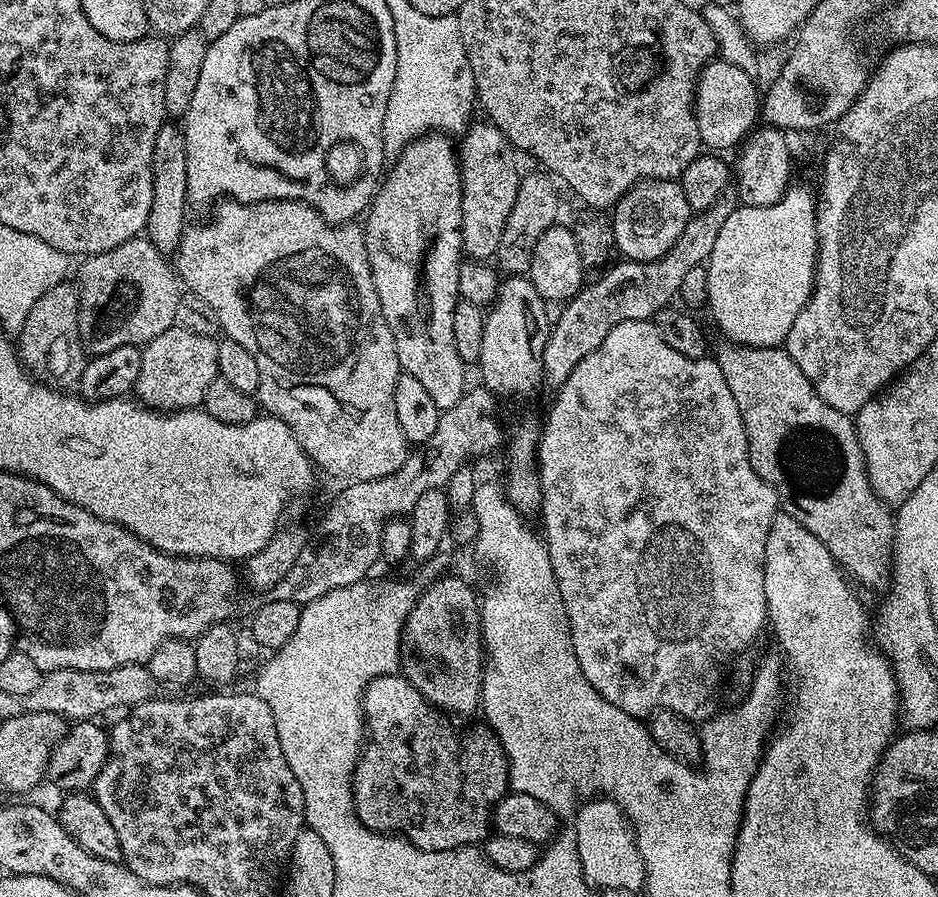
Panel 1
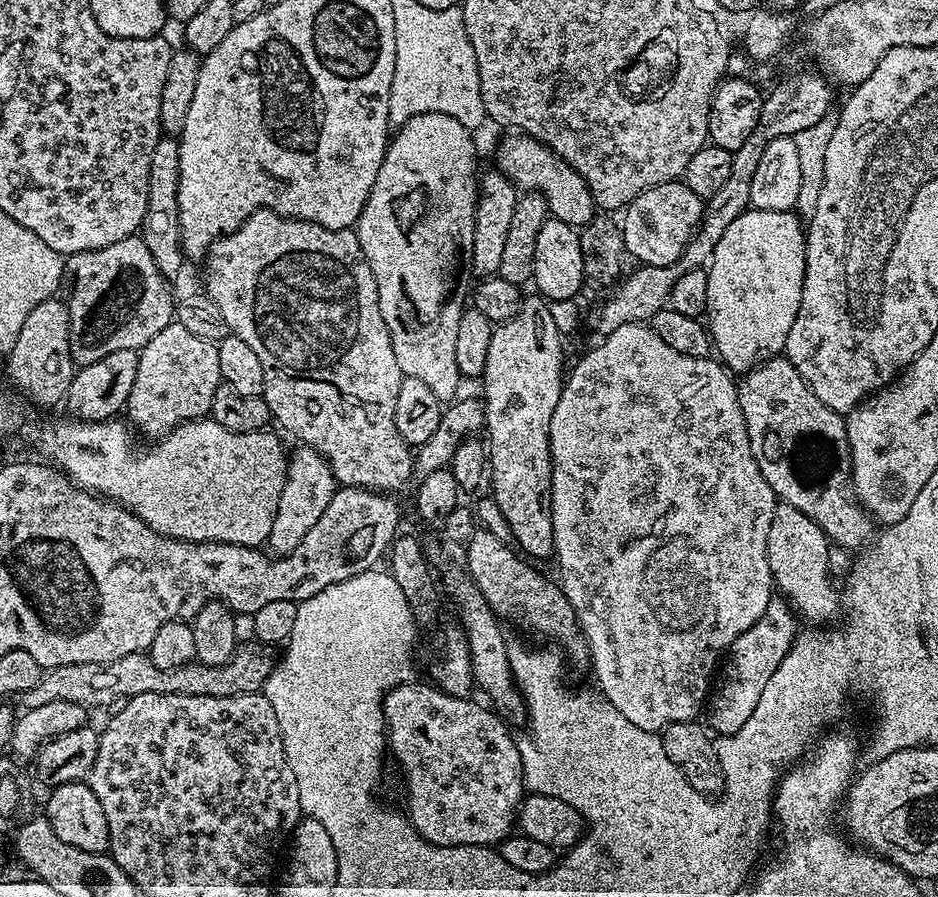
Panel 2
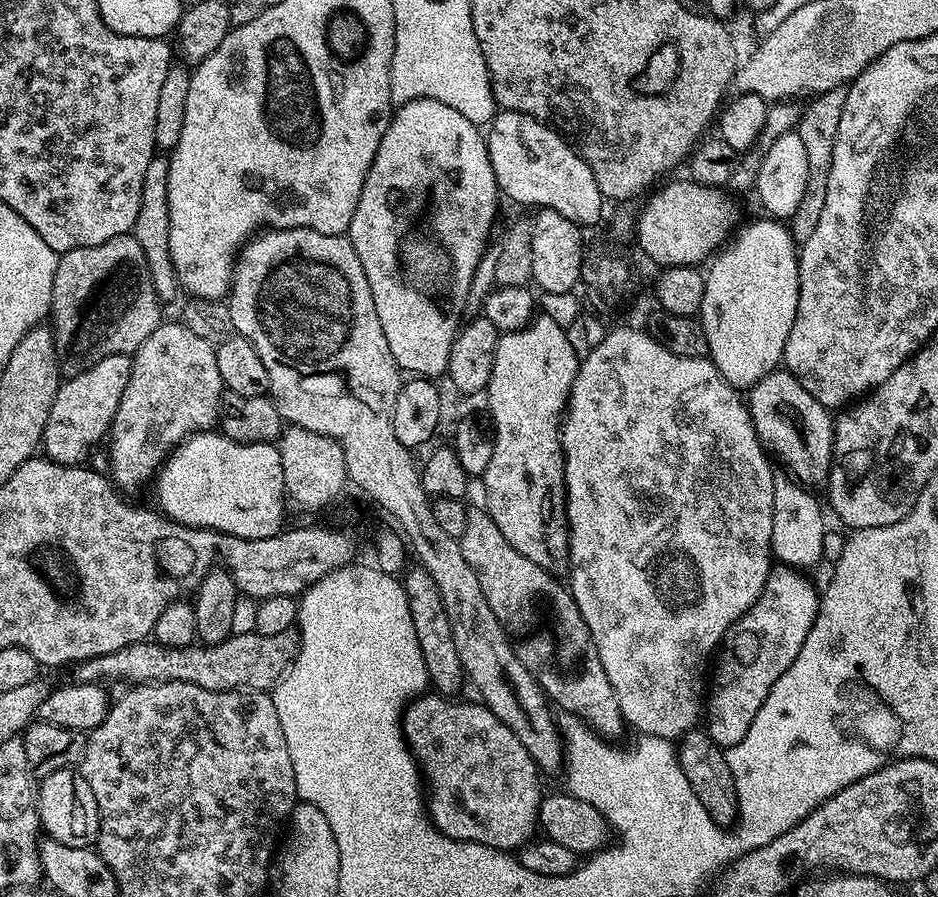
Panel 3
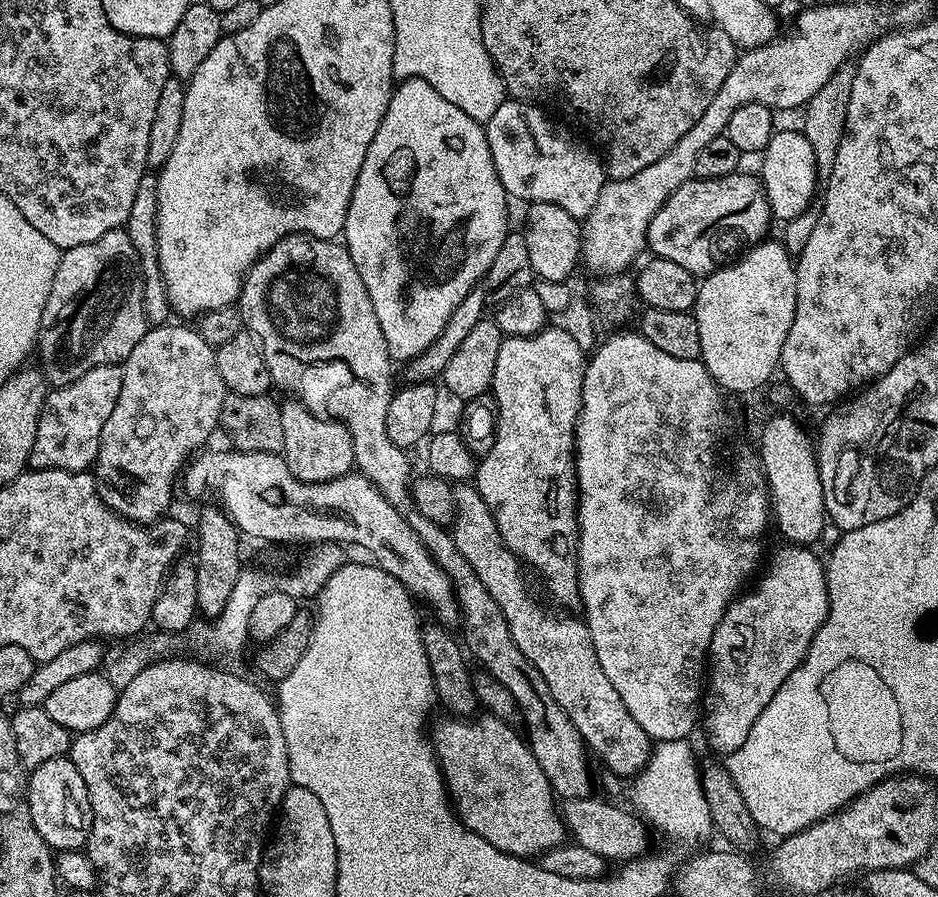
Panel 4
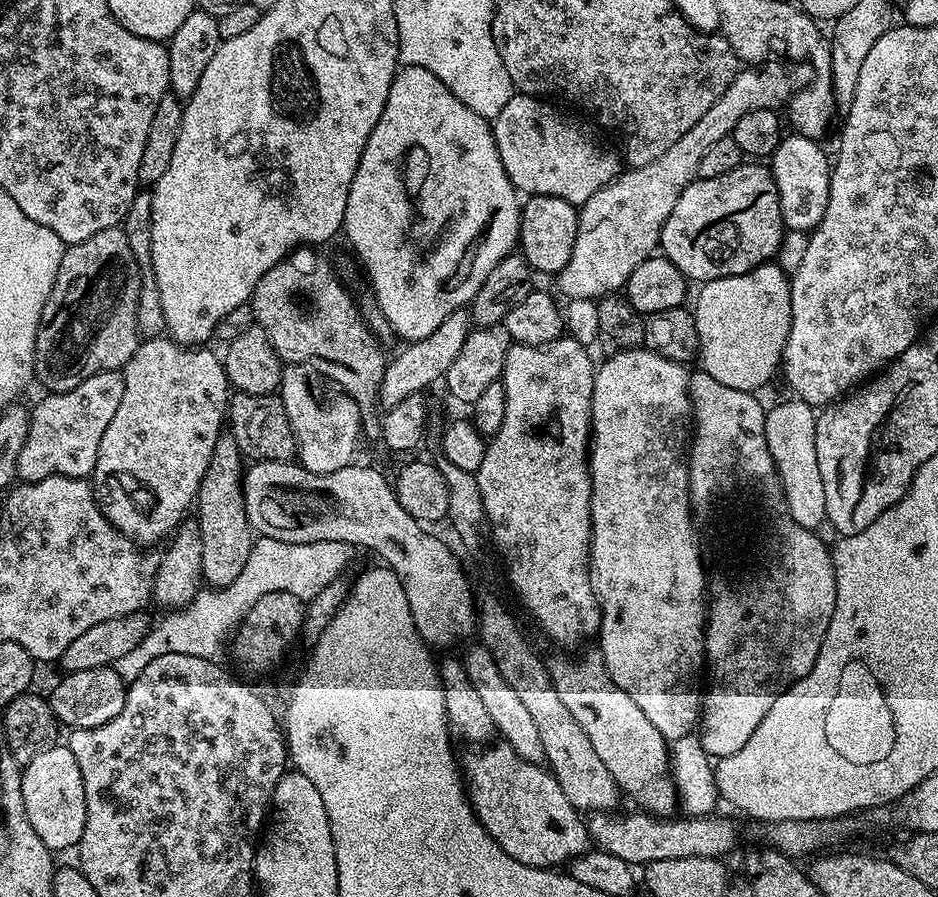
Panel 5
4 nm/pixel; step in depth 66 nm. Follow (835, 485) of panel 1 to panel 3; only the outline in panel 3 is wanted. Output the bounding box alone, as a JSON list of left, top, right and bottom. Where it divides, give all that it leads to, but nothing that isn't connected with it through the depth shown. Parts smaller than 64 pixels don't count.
[746,370,836,490]

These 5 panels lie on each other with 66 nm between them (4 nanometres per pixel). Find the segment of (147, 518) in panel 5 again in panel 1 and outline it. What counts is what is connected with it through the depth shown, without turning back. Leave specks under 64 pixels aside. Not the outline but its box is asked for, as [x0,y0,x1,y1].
[134,326,217,412]

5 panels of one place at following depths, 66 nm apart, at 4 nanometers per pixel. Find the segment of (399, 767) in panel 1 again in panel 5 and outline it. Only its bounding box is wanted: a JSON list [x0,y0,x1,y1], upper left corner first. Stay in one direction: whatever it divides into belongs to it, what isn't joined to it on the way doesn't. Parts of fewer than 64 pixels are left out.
[464,742,590,870]

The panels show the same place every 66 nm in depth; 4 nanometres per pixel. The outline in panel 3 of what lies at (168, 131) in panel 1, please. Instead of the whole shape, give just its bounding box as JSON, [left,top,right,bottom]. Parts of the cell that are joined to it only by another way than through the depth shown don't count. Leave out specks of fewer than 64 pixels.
[131,156,182,306]

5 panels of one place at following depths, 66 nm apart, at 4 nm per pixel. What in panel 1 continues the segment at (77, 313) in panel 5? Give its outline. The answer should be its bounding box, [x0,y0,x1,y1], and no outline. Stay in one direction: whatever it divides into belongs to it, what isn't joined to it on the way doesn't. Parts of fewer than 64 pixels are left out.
[78,238,182,357]

